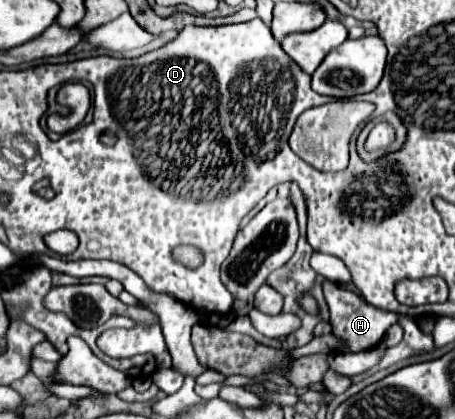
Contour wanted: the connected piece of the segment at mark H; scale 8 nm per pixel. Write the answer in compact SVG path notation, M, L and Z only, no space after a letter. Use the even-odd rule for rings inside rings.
M327 281L327 283L323 285L323 291L325 291L325 301L327 301L327 305L329 305L329 311L331 311L331 327L333 327L333 333L349 345L351 353L373 349L377 343L383 341L385 331L387 331L393 323L397 323L397 315L395 315L395 313L377 309L377 307L365 303L363 299L359 299L353 291L349 291L349 289L343 287L343 285L337 285L337 283Z

